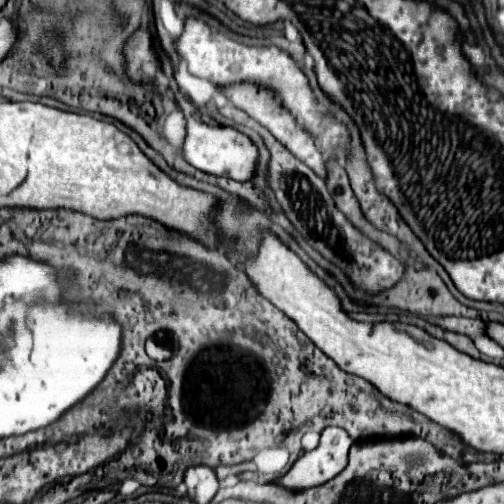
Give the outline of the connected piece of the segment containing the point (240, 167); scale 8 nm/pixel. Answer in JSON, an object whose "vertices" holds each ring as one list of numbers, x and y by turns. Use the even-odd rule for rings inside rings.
{"vertices":[[182,100,182,112,186,118,186,138,184,138,184,160,188,164,192,164,194,168,214,174,214,176,226,176,238,182,246,182,254,176,254,164,256,164,256,156,258,150,256,146,248,140,248,136,244,136,242,132,234,130,234,128,226,128,220,126,216,120,212,120,210,116,202,116,202,112,198,112,188,100]]}

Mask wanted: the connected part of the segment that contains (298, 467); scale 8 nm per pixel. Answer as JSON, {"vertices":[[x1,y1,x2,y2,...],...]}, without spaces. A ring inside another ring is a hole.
{"vertices":[[324,428,320,444,314,450,304,452,294,462,294,466,278,480,278,484,288,490,304,490,324,484,344,470,344,466,348,464,348,450,352,442,354,440,344,428]]}

